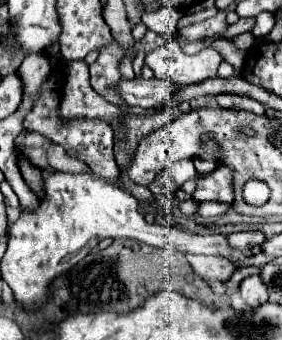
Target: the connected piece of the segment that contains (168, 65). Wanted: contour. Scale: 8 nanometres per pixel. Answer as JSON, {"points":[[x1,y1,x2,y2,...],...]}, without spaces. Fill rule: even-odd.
{"points":[[169,41,165,47,151,51,145,65,155,73,157,79,169,77,179,85,193,85,209,77,217,77,217,67,221,61,223,57,213,47,207,47,191,57,181,51,177,41]]}

